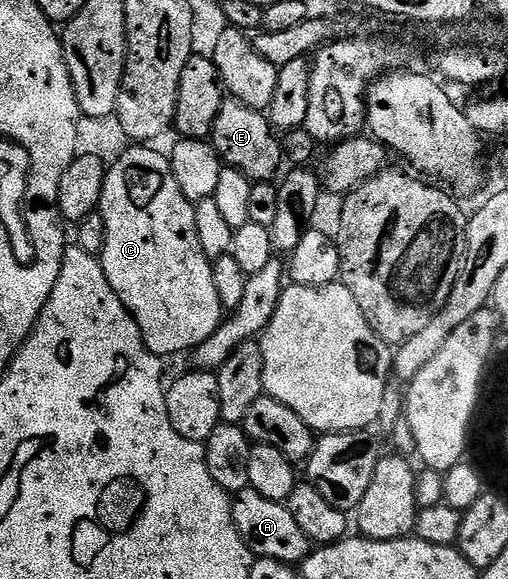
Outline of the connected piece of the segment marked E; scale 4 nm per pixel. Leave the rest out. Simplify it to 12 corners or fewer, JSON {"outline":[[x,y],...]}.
{"outline":[[227,99],[210,140],[224,166],[274,182],[284,146],[260,110]]}

